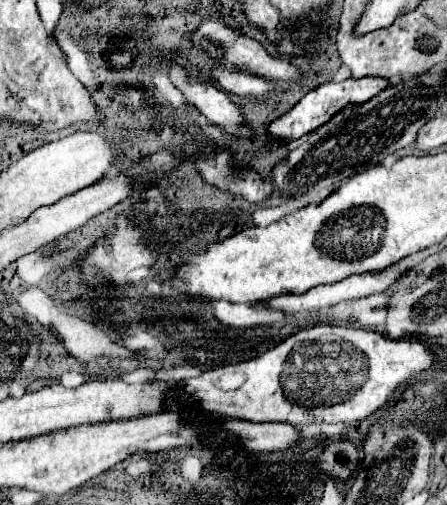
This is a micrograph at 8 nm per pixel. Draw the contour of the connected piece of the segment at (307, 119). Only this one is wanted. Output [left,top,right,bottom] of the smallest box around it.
[268,77,392,141]

